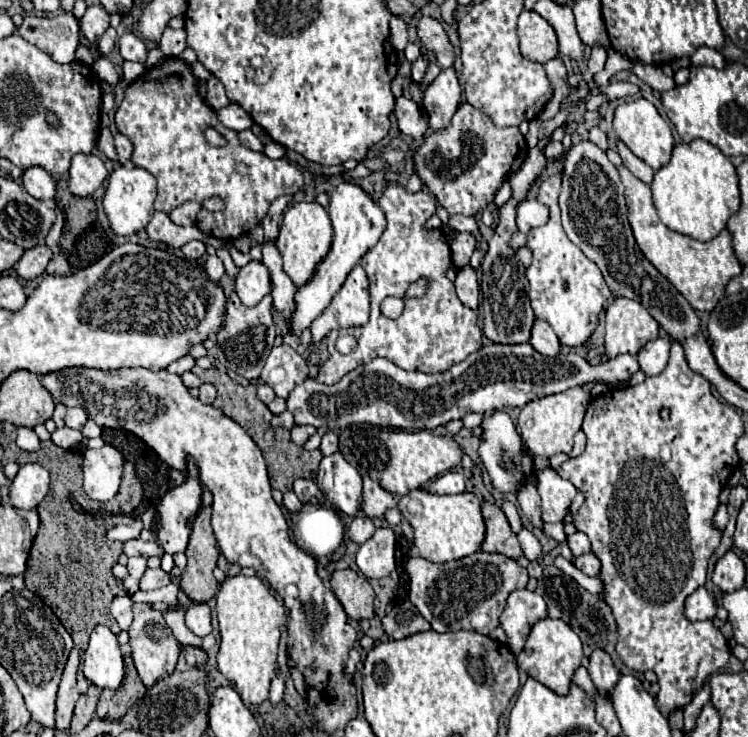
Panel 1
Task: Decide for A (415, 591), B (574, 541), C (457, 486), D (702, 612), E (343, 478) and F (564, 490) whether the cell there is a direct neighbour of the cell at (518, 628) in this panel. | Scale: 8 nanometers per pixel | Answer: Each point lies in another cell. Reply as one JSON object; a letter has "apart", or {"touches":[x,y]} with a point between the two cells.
{"A":{"touches":[504,603]},"B":"apart","C":"apart","D":"apart","E":"apart","F":"apart"}

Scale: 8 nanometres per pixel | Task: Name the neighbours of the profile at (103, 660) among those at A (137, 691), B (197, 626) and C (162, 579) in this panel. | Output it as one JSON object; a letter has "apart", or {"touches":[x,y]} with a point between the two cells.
{"A":{"touches":[122,678]},"B":"apart","C":"apart"}

